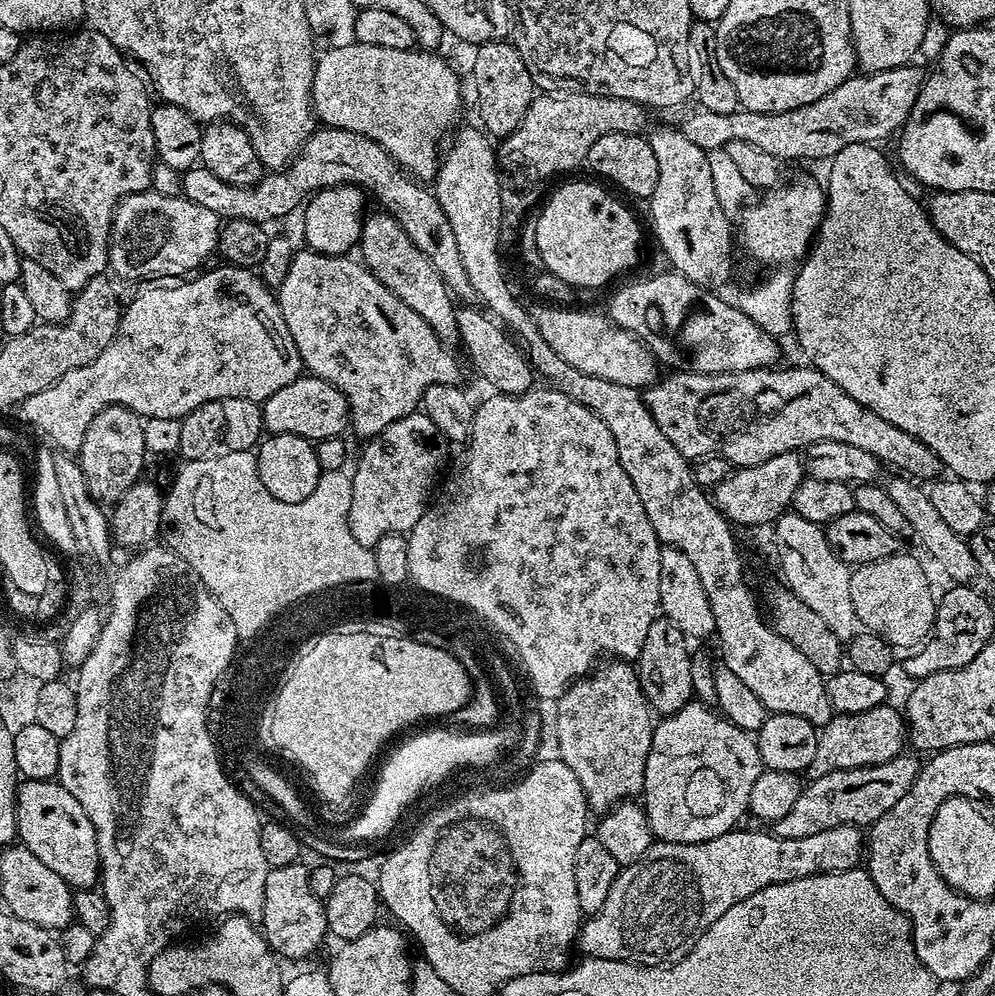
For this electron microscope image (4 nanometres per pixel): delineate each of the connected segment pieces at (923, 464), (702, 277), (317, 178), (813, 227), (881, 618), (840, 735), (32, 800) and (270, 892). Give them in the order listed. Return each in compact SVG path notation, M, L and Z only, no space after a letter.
M811 366L804 368L755 368L754 370L738 370L737 372L694 372L676 370L673 376L657 379L651 388L643 393L646 406L658 422L658 430L678 446L678 450L689 461L695 462L702 456L719 454L726 458L729 465L736 468L758 466L775 456L809 448L814 442L846 442L850 446L858 446L858 450L866 450L880 460L881 465L893 464L897 473L917 481L932 482L941 475L942 465L938 454L926 446L926 442L918 442L914 434L906 434L906 430L898 430L898 426L890 426L886 418L878 418L874 410L866 410L862 402L854 402L846 390L842 390L830 378L826 378L818 369Z
M679 127L654 128L647 133L646 139L654 150L654 158L658 158L658 186L654 186L654 194L650 197L652 228L656 231L656 240L675 271L681 272L687 280L702 288L720 290L732 276L734 224L722 206L718 206L718 194L714 194L714 177L708 161L709 153L694 146L694 142L690 142L690 138L686 138Z
M331 126L317 127L287 168L269 171L251 188L222 182L222 178L210 174L203 166L188 168L180 177L180 191L185 200L198 202L205 210L214 210L214 214L225 221L249 220L261 226L267 225L267 220L290 215L321 189L340 185L356 185L367 193L373 192L380 199L379 207L391 213L402 230L410 234L410 242L434 262L434 270L442 274L442 282L446 282L453 297L460 302L473 299L470 278L466 278L466 266L462 264L462 254L458 254L458 241L454 239L450 218L446 218L446 210L442 210L435 191L413 179L381 144L366 138L366 134Z
M796 180L786 184L765 191L760 201L749 203L738 217L739 247L741 244L760 264L792 266L803 261L824 218L826 192L821 181L819 184L816 180Z
M904 555L887 556L878 562L853 567L850 578L850 598L854 598L857 621L867 631L880 635L896 650L900 650L900 648L912 650L927 641L928 637L932 635L932 627L936 625L936 606L938 603L937 597L935 595L932 597L932 588L928 585L928 576L924 573L923 566L914 557Z
M883 703L873 710L863 711L862 714L838 714L823 725L819 731L817 753L810 766L805 768L805 779L811 782L838 770L866 768L901 755L907 741L907 723L901 711L890 705Z
M55 779L24 780L17 787L16 835L19 843L28 848L30 854L34 854L34 858L39 858L46 866L50 866L50 870L54 870L54 874L58 874L58 878L65 880L69 888L79 890L97 887L102 869L100 854L96 849L94 826L90 822L90 818L86 818L86 810L82 810L78 798L74 798L74 794L70 794L70 790L63 788Z
M297 862L281 868L269 868L266 874L262 931L268 947L285 961L306 959L311 952L319 950L324 936L329 935L324 901L316 897L314 890L310 890L309 869L302 865Z

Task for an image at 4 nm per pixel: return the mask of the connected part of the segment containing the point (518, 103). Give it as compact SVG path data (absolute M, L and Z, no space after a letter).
M507 39L491 40L479 45L472 56L472 84L476 87L476 104L480 107L483 131L492 138L510 135L526 118L534 99L534 85L522 54L518 54L515 44Z

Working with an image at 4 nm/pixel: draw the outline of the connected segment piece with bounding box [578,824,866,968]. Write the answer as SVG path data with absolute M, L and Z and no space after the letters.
M855 824L834 826L834 830L810 834L810 838L778 838L768 830L740 831L733 830L718 838L693 844L653 843L640 861L621 867L602 910L591 913L581 923L579 951L581 948L588 958L621 960L627 964L644 964L647 968L676 964L694 950L694 942L698 942L698 938L702 938L702 934L706 934L709 926L718 922L730 906L738 906L738 902L750 898L750 894L758 894L758 890L766 890L766 886L794 882L798 878L859 868L866 856L865 833Z

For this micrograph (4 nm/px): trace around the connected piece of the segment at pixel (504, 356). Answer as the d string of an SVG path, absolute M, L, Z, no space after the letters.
M460 306L456 309L456 321L460 331L459 343L468 351L472 368L489 384L489 389L502 396L517 396L534 387L534 369L528 363L521 345L487 311L479 307Z

